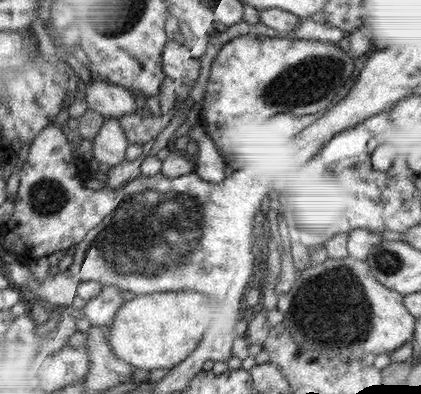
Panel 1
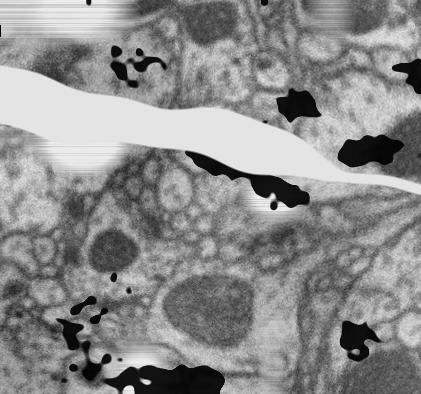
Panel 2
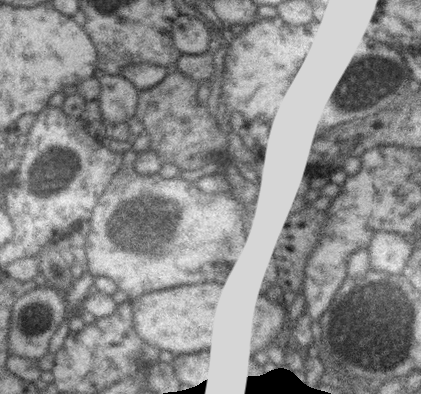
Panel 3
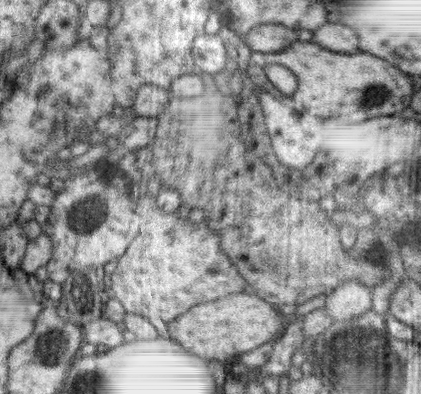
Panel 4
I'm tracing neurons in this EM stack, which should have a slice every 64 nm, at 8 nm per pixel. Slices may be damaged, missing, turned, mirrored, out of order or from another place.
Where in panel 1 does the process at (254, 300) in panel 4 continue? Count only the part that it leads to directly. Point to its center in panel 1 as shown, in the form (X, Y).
(159, 334)

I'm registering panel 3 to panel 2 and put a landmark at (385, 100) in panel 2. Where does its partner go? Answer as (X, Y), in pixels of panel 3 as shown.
(291, 40)

